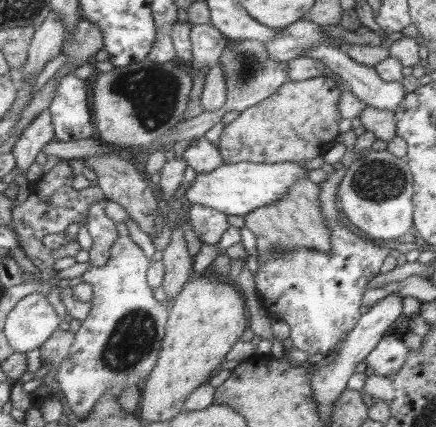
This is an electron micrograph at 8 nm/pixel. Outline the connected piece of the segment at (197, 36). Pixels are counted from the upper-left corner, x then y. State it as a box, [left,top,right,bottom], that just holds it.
[190,24,228,72]

